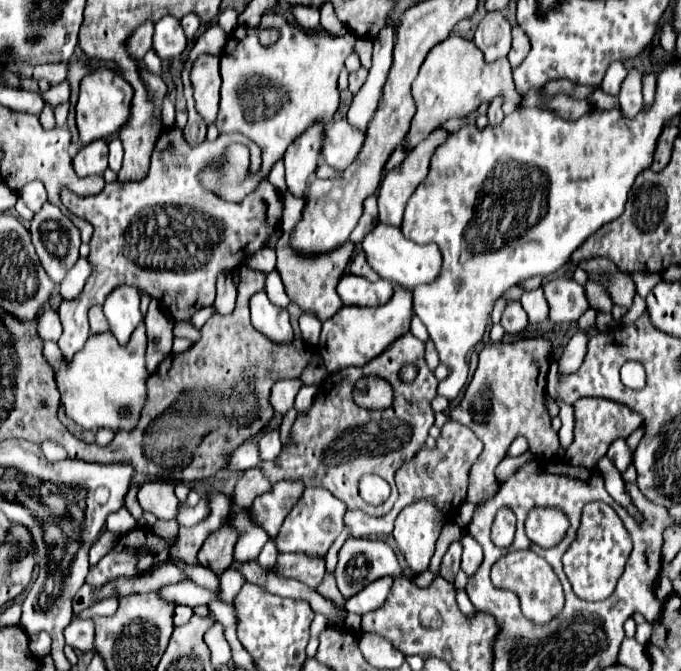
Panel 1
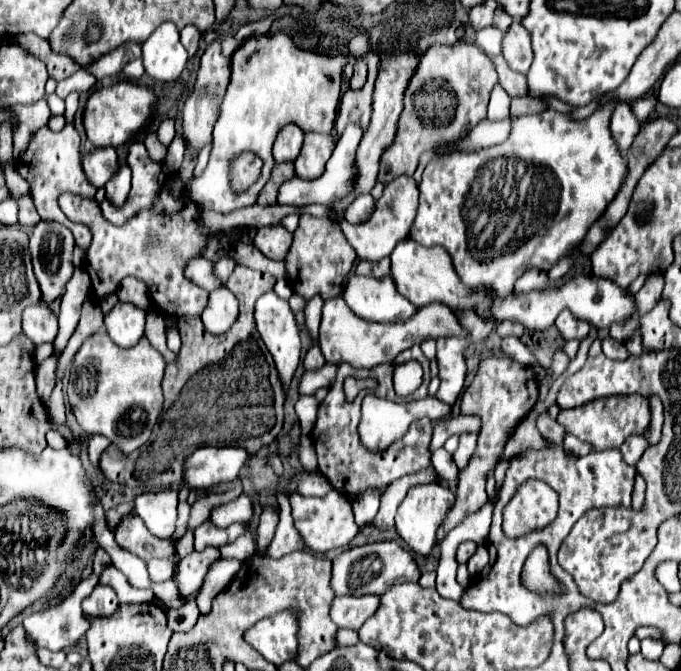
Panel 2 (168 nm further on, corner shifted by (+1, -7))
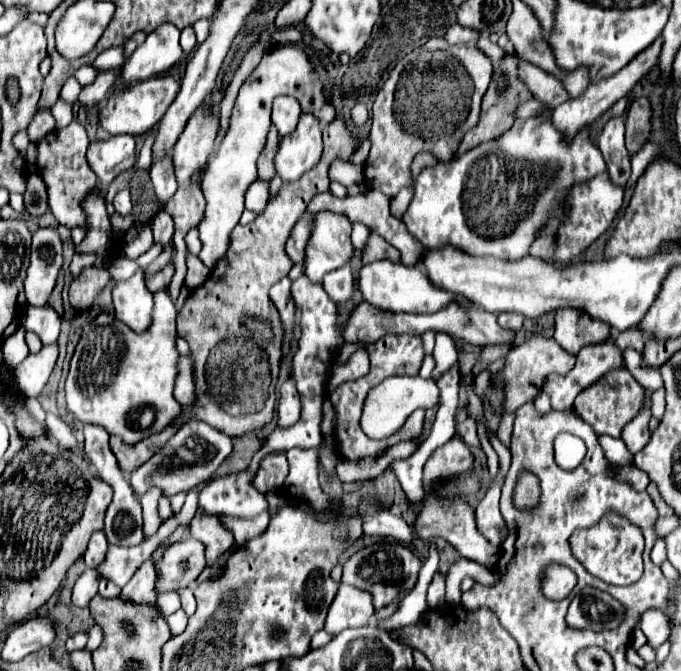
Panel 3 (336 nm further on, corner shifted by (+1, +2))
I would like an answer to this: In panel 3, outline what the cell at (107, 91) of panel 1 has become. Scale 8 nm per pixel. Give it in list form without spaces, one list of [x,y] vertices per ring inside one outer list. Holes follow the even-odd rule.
[[[166,75],[154,77],[150,81],[134,83],[130,89],[118,89],[110,95],[106,105],[100,109],[100,125],[110,135],[144,135],[150,133],[158,121],[162,119],[164,111],[172,105],[180,89],[180,77]]]

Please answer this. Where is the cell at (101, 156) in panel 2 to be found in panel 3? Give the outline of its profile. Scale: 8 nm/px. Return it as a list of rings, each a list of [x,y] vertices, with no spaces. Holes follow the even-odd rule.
[[[118,135],[108,141],[90,143],[86,157],[98,181],[108,187],[122,171],[136,163],[136,139],[132,135]]]

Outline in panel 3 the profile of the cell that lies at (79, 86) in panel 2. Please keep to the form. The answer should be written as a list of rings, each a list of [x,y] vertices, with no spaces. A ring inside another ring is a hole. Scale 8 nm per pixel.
[[[124,47],[106,49],[106,51],[104,51],[102,55],[98,55],[98,59],[94,61],[94,65],[96,65],[100,71],[106,71],[106,69],[118,71],[122,63],[124,63]]]

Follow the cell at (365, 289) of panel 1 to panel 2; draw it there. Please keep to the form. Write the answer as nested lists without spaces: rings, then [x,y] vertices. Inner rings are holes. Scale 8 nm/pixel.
[[[352,276],[342,298],[354,314],[370,322],[404,322],[416,312],[416,306],[396,290],[390,276],[382,280]]]

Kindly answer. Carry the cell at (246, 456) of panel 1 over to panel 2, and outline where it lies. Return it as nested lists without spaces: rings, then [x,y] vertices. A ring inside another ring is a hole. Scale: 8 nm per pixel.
[[[198,448],[186,460],[186,482],[196,488],[208,488],[210,484],[232,482],[238,478],[246,464],[248,452],[244,448]]]

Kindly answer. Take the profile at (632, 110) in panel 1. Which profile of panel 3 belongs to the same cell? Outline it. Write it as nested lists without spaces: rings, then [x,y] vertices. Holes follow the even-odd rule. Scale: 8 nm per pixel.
[[[622,117],[610,119],[606,123],[602,135],[598,137],[598,147],[604,155],[610,181],[614,181],[614,185],[626,187],[630,179],[630,153],[624,143],[624,119]]]

